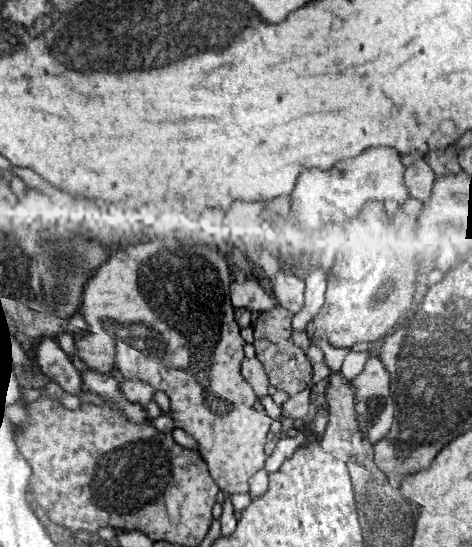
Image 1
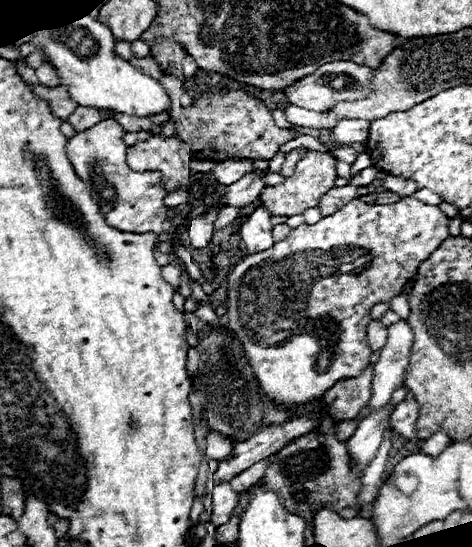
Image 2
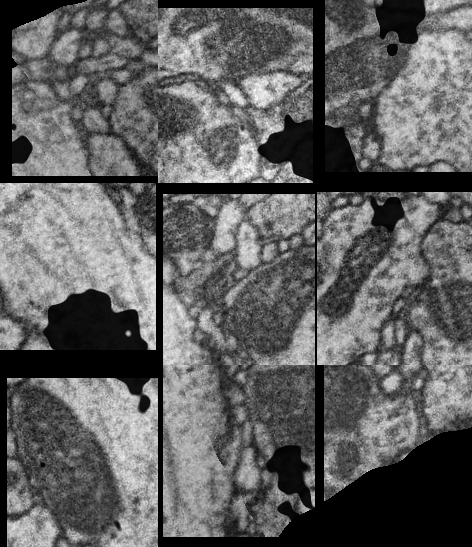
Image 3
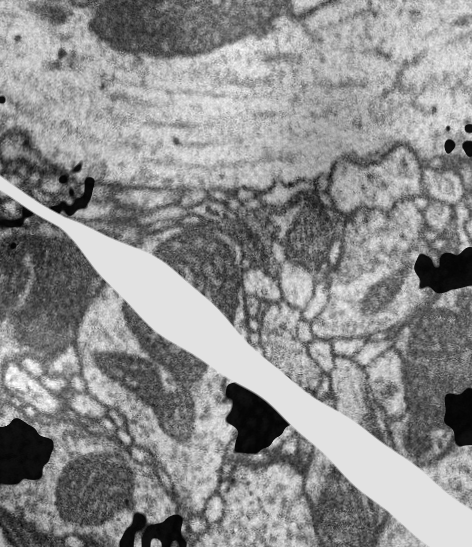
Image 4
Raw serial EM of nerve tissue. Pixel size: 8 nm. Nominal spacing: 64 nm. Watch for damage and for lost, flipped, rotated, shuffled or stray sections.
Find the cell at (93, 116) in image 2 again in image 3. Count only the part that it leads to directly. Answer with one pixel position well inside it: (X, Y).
(93, 120)

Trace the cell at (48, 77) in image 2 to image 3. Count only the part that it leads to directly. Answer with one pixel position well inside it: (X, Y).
(65, 50)

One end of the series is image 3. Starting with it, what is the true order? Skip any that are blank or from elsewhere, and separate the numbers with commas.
3, 4, 1, 2

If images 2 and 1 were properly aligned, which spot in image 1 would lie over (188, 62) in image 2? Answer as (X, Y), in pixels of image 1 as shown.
(433, 278)

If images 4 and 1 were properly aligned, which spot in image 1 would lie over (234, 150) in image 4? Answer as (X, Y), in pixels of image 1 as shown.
(194, 169)

